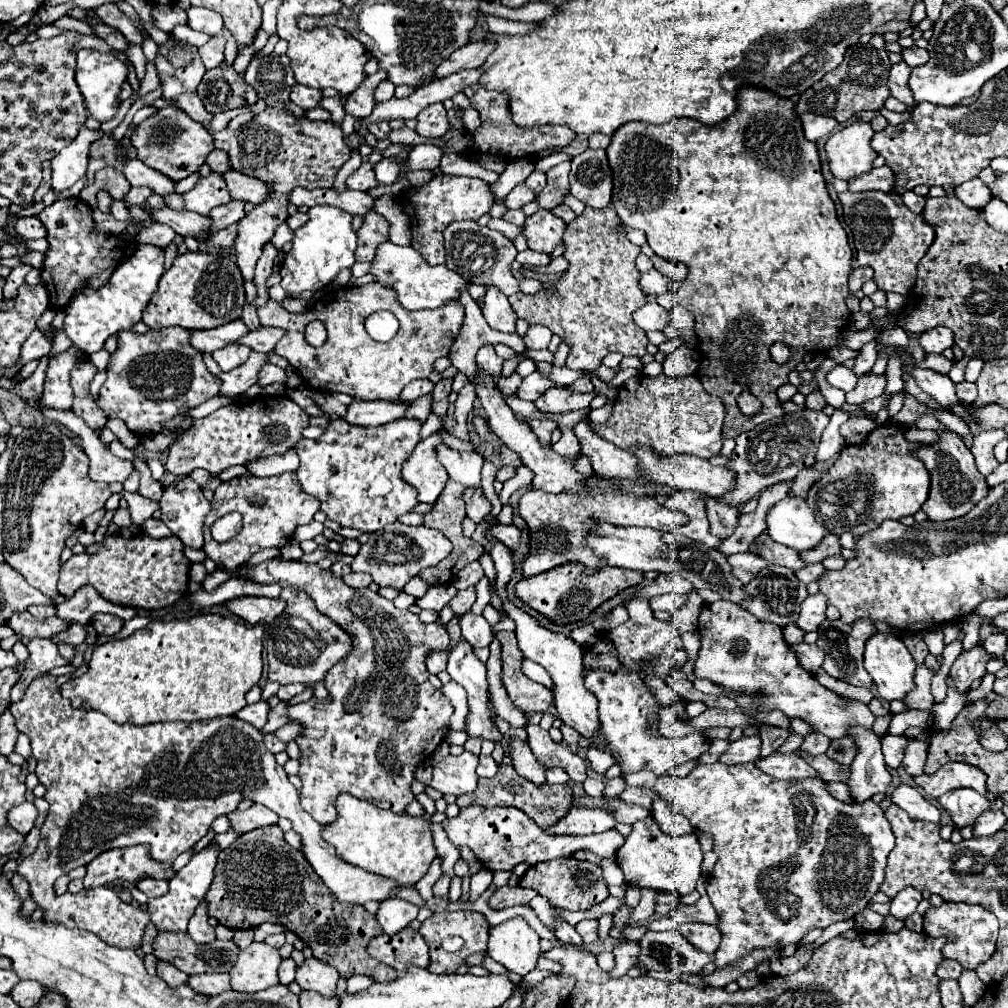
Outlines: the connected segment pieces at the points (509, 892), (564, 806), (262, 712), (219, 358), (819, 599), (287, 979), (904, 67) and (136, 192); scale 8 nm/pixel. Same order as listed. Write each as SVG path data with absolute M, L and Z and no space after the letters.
M504 886L504 888L498 888L498 890L490 896L488 906L494 908L494 910L502 910L502 908L508 908L508 906L528 904L534 896L536 896L536 892L534 892L532 888L522 888L522 886L510 888L510 886Z
M504 754L502 764L498 774L492 780L480 778L478 780L478 788L470 794L462 794L458 796L458 806L470 806L470 804L480 804L480 806L514 806L522 812L526 812L542 830L550 828L550 824L556 824L558 820L562 820L562 816L566 816L566 812L570 810L570 798L574 798L572 788L568 784L542 784L542 788L538 788L536 784L530 784L528 780L522 780L522 776L518 776L518 772L514 772L514 766L510 764L510 754Z
M260 700L256 704L250 704L250 706L244 706L236 716L240 720L246 720L250 724L254 724L256 728L262 728L262 724L266 724L266 716L270 712L270 704L266 700Z
M228 344L222 350L212 352L212 358L218 362L222 372L228 372L240 366L248 356L250 356L250 348L246 348L244 344Z
M814 594L802 602L802 612L796 626L804 632L810 632L816 630L824 622L824 618L826 618L826 596Z
M292 958L282 960L278 974L280 974L280 982L282 982L282 984L294 982L294 976L296 976L296 964L294 964L294 960L292 960Z
M906 62L892 64L890 78L888 78L888 88L890 88L892 96L894 96L896 100L904 102L906 106L912 106L912 104L914 104L912 92L910 92L910 88L908 88L908 78L910 78L910 72L912 72L912 68L910 68Z
M130 188L130 192L124 196L124 204L130 208L130 206L142 206L144 200L150 196L150 188Z

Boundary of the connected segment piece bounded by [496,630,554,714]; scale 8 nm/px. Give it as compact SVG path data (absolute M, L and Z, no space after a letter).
M502 630L496 632L496 640L502 644L502 686L514 706L524 714L548 712L554 706L554 694L550 688L530 680L522 672L524 656L516 644L516 634Z

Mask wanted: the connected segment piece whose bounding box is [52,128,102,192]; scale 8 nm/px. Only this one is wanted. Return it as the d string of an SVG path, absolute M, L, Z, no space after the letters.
M82 128L74 142L52 160L52 190L66 190L84 178L88 166L88 146L100 136L100 130Z

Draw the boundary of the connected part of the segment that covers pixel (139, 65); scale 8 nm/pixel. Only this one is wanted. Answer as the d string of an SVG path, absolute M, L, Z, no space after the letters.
M130 44L130 46L132 46L132 48L130 48L126 54L128 54L128 58L132 60L132 64L134 64L134 68L136 68L138 80L142 80L144 74L146 74L146 56L144 56L144 52L142 52L140 46L136 46L136 44Z

